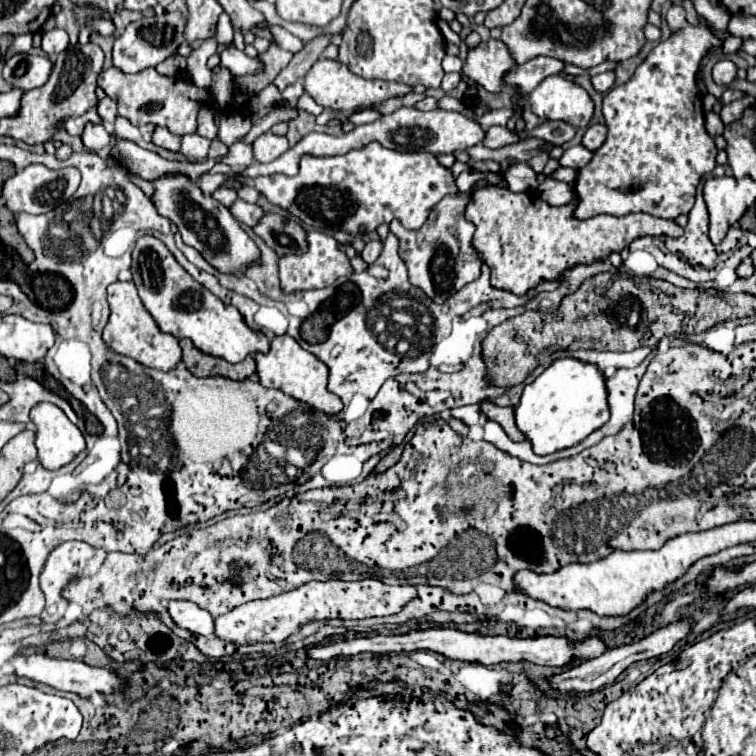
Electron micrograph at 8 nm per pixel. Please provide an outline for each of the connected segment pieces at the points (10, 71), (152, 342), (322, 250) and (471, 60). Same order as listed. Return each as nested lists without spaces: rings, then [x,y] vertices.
[[[16,54],[4,64],[4,80],[22,90],[32,90],[46,84],[52,70],[52,62],[44,56]]]
[[[114,282],[108,286],[108,304],[110,304],[110,320],[104,328],[104,340],[112,350],[118,354],[128,354],[136,362],[168,372],[172,370],[180,358],[182,358],[182,348],[178,344],[178,338],[172,334],[162,332],[154,318],[148,314],[144,308],[142,300],[138,298],[134,282]]]
[[[310,230],[306,234],[308,250],[304,254],[284,254],[278,258],[278,272],[280,272],[280,288],[284,294],[298,292],[298,290],[318,290],[330,286],[340,276],[352,274],[352,266],[348,256],[338,248],[338,242],[318,230]]]
[[[500,40],[480,42],[476,48],[468,48],[468,56],[462,74],[482,84],[486,90],[497,94],[504,86],[502,76],[514,66],[508,48]]]

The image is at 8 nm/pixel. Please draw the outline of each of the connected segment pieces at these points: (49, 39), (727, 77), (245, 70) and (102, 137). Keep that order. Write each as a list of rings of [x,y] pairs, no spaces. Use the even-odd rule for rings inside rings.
[[[54,28],[50,32],[44,32],[44,36],[42,36],[42,50],[46,54],[56,56],[56,54],[60,54],[66,48],[68,48],[68,34],[66,34],[66,30]]]
[[[720,60],[714,66],[714,82],[728,86],[736,78],[736,66],[730,60]]]
[[[228,44],[222,52],[222,66],[228,68],[234,76],[244,76],[244,74],[254,74],[260,70],[260,62],[256,58],[248,58],[242,50],[238,50],[234,44]]]
[[[88,122],[86,128],[84,128],[84,132],[82,132],[82,142],[84,142],[84,146],[86,146],[88,150],[100,152],[102,148],[108,146],[108,142],[110,142],[110,132],[106,130],[106,126],[104,126],[102,122],[100,122],[100,124]]]

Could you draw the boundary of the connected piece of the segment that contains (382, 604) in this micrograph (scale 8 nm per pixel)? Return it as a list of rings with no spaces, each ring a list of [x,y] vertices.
[[[364,578],[356,582],[328,580],[328,582],[306,582],[290,592],[266,600],[254,600],[244,606],[234,608],[232,612],[216,618],[216,636],[236,644],[256,644],[256,642],[282,642],[294,634],[308,620],[324,618],[370,618],[370,616],[390,616],[400,612],[412,598],[416,588],[406,586],[388,586],[378,578]]]

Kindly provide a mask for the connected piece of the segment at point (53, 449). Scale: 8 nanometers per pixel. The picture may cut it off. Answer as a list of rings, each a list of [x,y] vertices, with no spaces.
[[[38,402],[30,410],[30,420],[36,426],[38,460],[44,468],[58,470],[86,448],[80,428],[72,424],[58,406]]]

